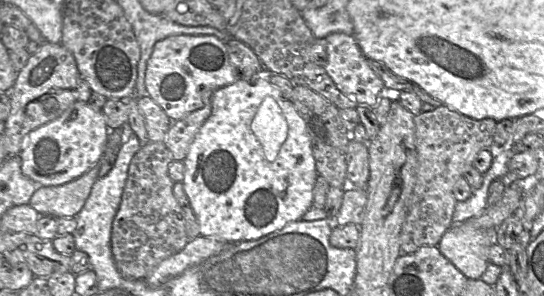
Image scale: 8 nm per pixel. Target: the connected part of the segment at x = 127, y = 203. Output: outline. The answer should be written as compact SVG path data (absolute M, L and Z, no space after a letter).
M148 142L134 155L128 170L120 207L111 231L111 249L118 271L127 279L145 279L162 261L180 252L191 240L186 231L185 216L174 192L169 166L175 161L164 142Z

